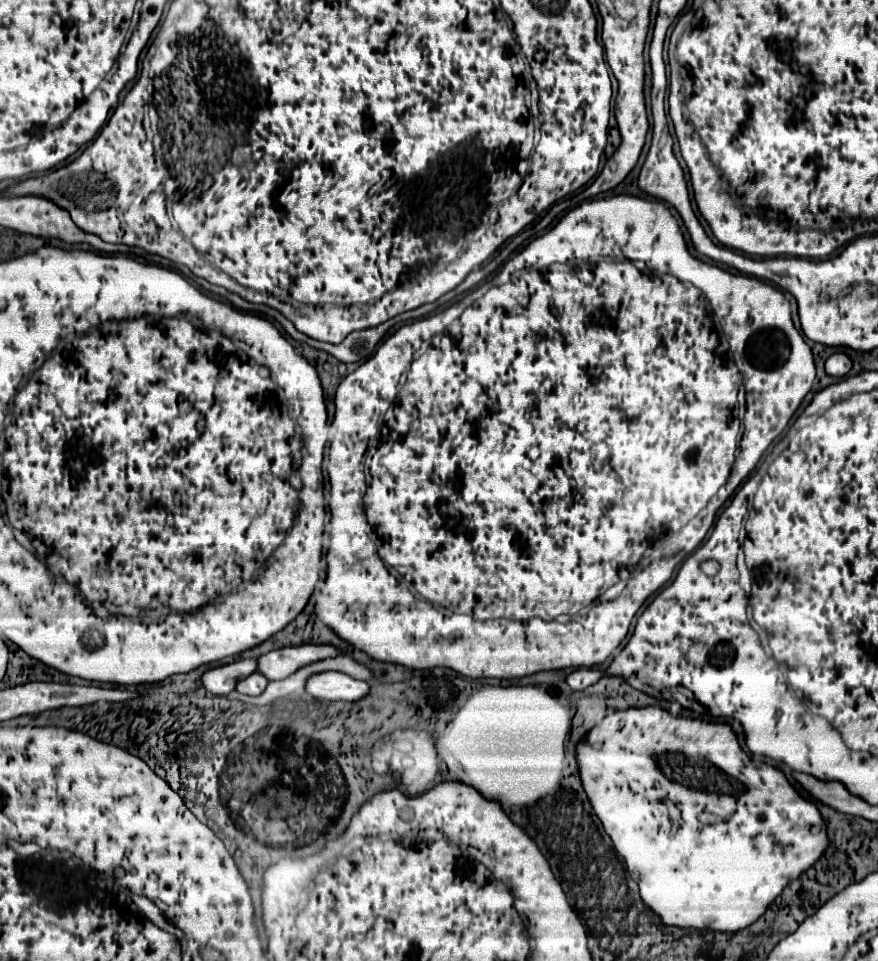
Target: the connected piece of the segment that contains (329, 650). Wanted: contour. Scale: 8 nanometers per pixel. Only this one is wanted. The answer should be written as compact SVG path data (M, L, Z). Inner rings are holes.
M302 644L302 646L288 646L280 650L272 650L258 658L258 672L264 674L268 680L284 680L302 666L314 664L316 660L334 658L344 654L332 644Z

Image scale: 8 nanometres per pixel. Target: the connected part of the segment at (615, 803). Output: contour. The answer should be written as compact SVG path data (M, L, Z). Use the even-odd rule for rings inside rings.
M660 706L652 708L628 708L620 712L608 714L598 726L594 726L586 740L578 744L578 766L580 766L580 778L584 784L584 790L592 802L592 808L600 822L604 824L606 834L612 838L614 848L618 854L626 860L628 872L632 880L640 886L640 896L646 902L646 906L662 918L666 926L678 926L678 928L696 928L696 930L720 930L720 932L738 932L742 928L748 928L754 924L768 908L768 904L784 890L784 886L790 880L796 880L806 868L810 868L826 850L828 836L826 836L826 824L816 808L814 802L802 798L786 780L786 776L768 764L756 762L750 758L750 754L742 750L736 734L728 724L716 724L716 722L702 722L682 716L672 716ZM660 756L672 756L676 760L676 778L672 776L672 758L662 760L662 768L670 774L666 774L660 768Z

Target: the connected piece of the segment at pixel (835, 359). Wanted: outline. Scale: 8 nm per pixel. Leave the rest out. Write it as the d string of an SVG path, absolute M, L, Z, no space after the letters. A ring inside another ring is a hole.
M842 352L832 354L832 356L826 360L826 364L824 364L826 374L828 374L828 376L836 376L836 378L846 376L846 374L850 372L850 368L852 368L852 360L850 360L846 354L842 354Z

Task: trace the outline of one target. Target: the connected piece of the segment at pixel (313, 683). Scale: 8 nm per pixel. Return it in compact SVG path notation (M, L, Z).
M322 672L314 674L308 684L306 692L320 700L344 700L344 702L358 702L370 694L370 684L356 680L348 674L340 672Z

